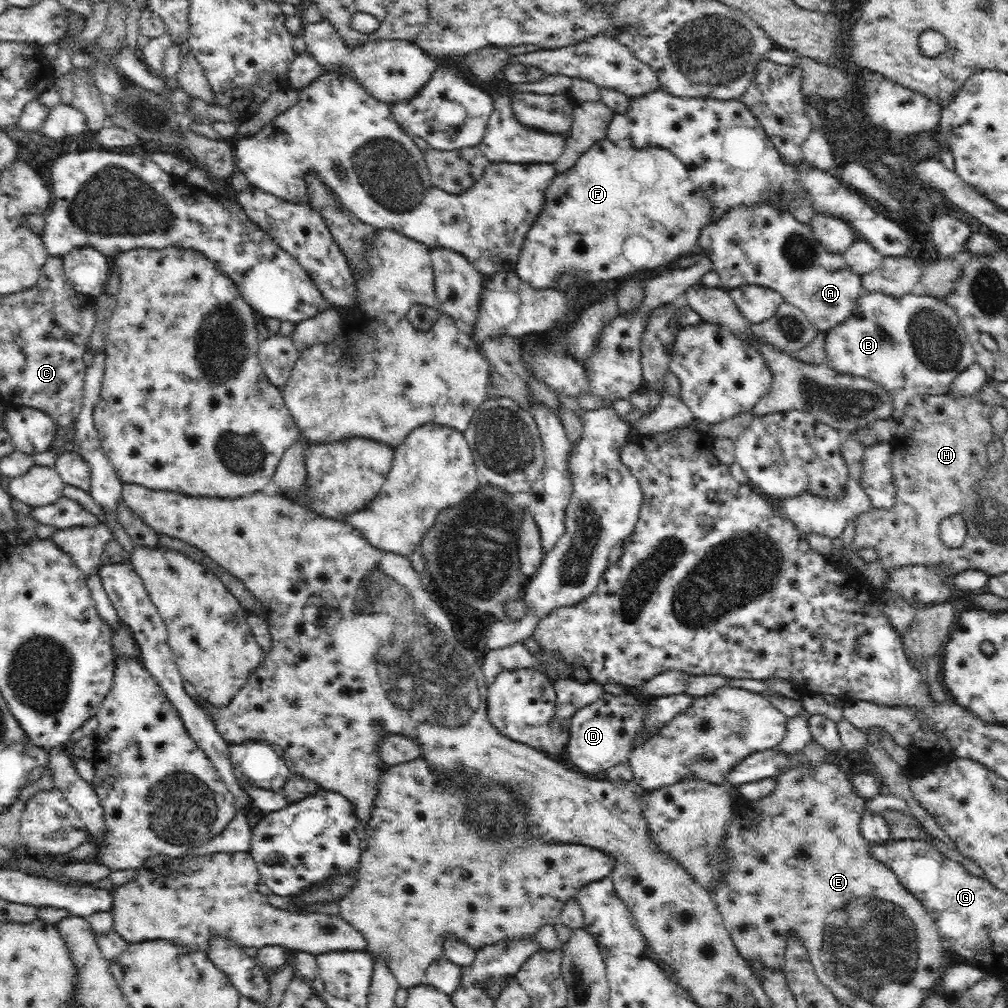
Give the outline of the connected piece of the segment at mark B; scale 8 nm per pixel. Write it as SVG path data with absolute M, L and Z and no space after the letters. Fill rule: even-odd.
M863 292L857 300L851 318L842 325L827 330L825 350L832 369L851 376L872 380L892 396L894 412L891 418L899 420L906 405L918 395L947 395L955 379L976 359L975 349L968 341L962 323L944 299L927 294L904 294L898 298L884 292Z

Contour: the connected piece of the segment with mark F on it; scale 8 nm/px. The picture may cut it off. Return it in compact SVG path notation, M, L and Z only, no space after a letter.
M606 137L602 140L598 140L592 144L592 146L583 152L576 161L576 164L566 170L557 174L554 180L548 186L546 200L538 218L536 218L532 228L528 230L526 238L520 250L520 256L518 256L518 262L516 262L515 273L522 279L537 289L552 288L556 278L562 276L564 272L569 274L575 274L584 280L590 280L592 284L599 285L602 281L606 280L618 280L624 278L624 276L632 276L636 272L644 272L644 270L654 270L660 268L660 266L669 266L674 260L679 260L683 255L698 253L698 240L701 230L708 224L713 222L715 212L713 212L712 203L705 197L705 194L696 188L694 182L689 178L690 170L687 166L684 166L671 150L666 148L660 148L659 146L648 146L648 148L618 148L612 141L609 141Z

